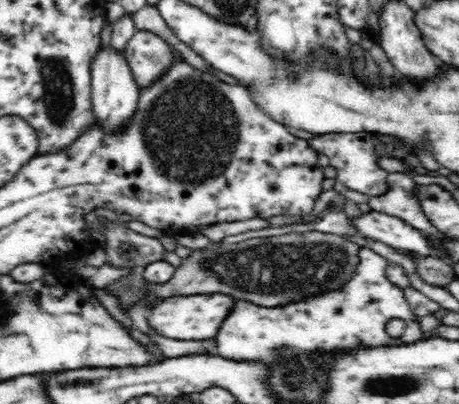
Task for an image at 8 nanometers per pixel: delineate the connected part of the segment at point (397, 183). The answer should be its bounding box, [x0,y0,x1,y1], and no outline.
[368,173,443,242]

